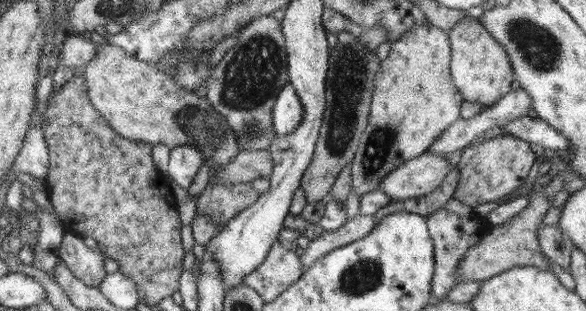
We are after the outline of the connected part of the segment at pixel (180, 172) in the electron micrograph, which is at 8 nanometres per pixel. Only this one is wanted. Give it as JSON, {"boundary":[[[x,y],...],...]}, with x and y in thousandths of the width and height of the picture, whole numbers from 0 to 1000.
{"boundary":[[[323,466],[299,469],[290,479],[283,576],[299,582],[311,608],[321,611],[345,531],[346,498],[340,479]]]}

